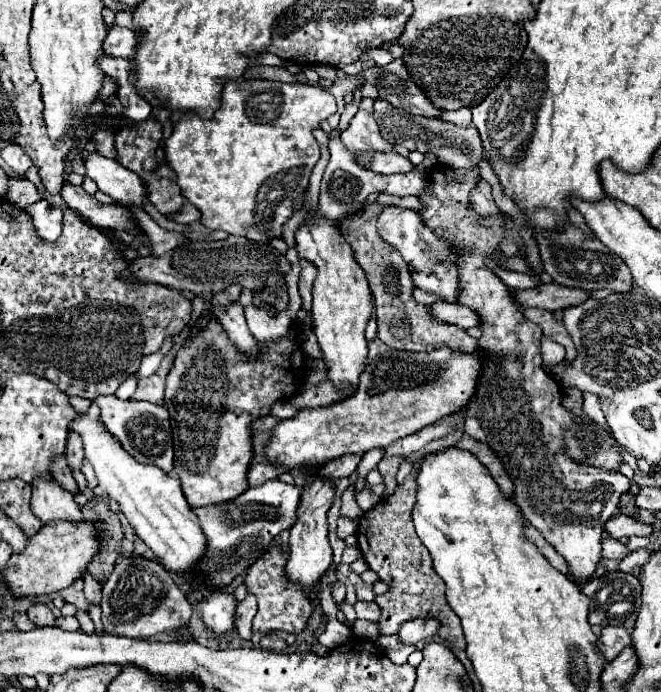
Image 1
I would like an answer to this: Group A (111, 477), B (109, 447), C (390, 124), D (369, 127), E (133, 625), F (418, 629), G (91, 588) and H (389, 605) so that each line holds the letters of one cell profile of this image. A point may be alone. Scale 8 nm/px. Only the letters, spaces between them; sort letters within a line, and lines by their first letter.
A B
C
D
E
F
G
H

